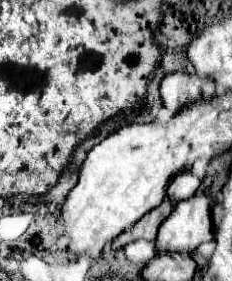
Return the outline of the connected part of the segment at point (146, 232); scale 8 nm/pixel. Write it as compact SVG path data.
M164 200L158 208L154 208L154 212L148 212L146 216L142 216L142 220L138 220L138 224L134 224L134 228L130 228L130 232L124 232L122 236L118 236L118 240L114 240L112 248L124 248L126 244L134 242L134 240L156 240L156 232L160 228L160 224L170 216L172 212L172 204L170 200Z

